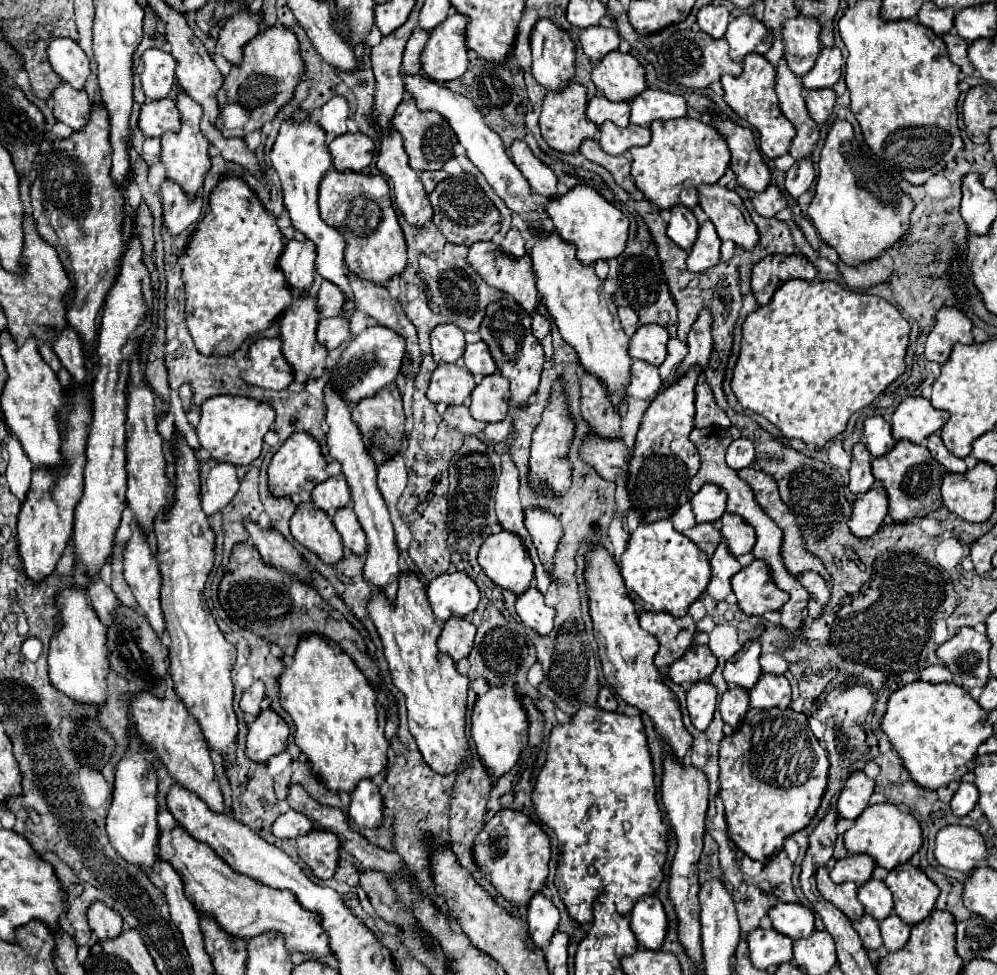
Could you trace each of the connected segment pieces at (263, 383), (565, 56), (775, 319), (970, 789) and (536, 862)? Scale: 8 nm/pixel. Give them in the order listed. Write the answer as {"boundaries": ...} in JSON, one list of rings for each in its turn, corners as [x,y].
{"boundaries":[[[[257,338],[249,346],[251,366],[241,370],[247,384],[271,390],[285,390],[293,382],[293,372],[281,354],[279,338]]],[[[539,20],[531,34],[531,50],[533,50],[533,78],[543,84],[547,90],[561,92],[575,78],[575,44],[569,32],[557,28],[551,20]]],[[[801,254],[767,256],[757,262],[751,276],[751,290],[761,306],[743,322],[741,354],[734,368],[731,388],[743,408],[763,414],[787,438],[799,438],[805,444],[821,448],[827,440],[845,430],[851,414],[869,406],[877,394],[905,372],[911,326],[887,300],[849,290],[837,282],[805,282],[815,276],[817,268]]],[[[961,782],[959,784],[959,790],[955,792],[953,800],[951,800],[951,810],[955,816],[967,816],[967,812],[977,804],[977,788],[975,784],[969,784],[969,782]]],[[[505,808],[497,812],[481,830],[481,836],[475,840],[475,860],[485,878],[503,894],[511,904],[525,906],[533,894],[545,886],[547,862],[551,856],[549,836],[539,824],[535,824],[523,812],[513,812]]]]}

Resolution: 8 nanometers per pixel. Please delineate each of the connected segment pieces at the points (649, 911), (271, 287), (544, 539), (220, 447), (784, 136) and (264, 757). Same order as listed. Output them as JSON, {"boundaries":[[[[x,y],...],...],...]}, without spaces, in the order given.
{"boundaries":[[[[643,896],[631,912],[631,930],[641,948],[659,950],[667,934],[667,916],[657,896]]],[[[223,178],[223,180],[215,186],[215,190],[211,192],[209,212],[207,212],[205,218],[199,222],[195,234],[191,236],[189,244],[185,246],[183,256],[177,258],[177,262],[181,264],[181,278],[183,278],[183,282],[185,282],[185,298],[187,298],[187,302],[185,302],[185,322],[187,322],[189,334],[191,334],[191,338],[195,340],[195,346],[199,348],[201,354],[205,354],[205,356],[229,356],[229,354],[233,354],[233,352],[243,344],[245,338],[249,338],[249,336],[259,336],[263,330],[267,330],[267,328],[289,308],[289,304],[293,302],[293,296],[291,296],[291,292],[287,290],[287,286],[285,286],[285,276],[283,276],[283,272],[281,272],[281,268],[279,268],[279,256],[281,256],[281,252],[283,252],[283,246],[285,246],[285,240],[283,240],[283,234],[281,234],[281,230],[279,230],[279,226],[277,226],[277,218],[275,218],[269,210],[263,208],[263,204],[261,204],[259,198],[251,192],[251,188],[249,188],[241,178]]],[[[533,508],[533,510],[525,510],[525,526],[533,538],[533,544],[537,546],[539,558],[547,570],[547,574],[553,574],[553,556],[557,550],[557,544],[563,536],[563,528],[559,524],[559,520],[545,510]]],[[[213,396],[201,406],[201,420],[197,424],[197,438],[217,462],[229,462],[235,466],[251,464],[263,448],[263,436],[269,432],[275,420],[275,410],[255,398],[245,396]]],[[[749,54],[743,60],[743,74],[733,78],[729,74],[721,76],[721,84],[725,90],[725,102],[733,108],[733,112],[747,120],[759,132],[759,146],[767,158],[779,158],[789,152],[791,140],[795,136],[793,124],[781,114],[779,100],[775,96],[775,66],[765,60],[765,56]]],[[[271,708],[263,710],[257,716],[257,720],[249,724],[245,754],[253,762],[267,762],[271,756],[287,748],[287,738],[289,738],[287,722]]]]}

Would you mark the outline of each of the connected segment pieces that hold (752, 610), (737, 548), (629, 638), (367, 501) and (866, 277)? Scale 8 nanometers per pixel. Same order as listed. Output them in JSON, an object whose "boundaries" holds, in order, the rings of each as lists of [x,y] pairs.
{"boundaries":[[[[753,560],[741,568],[731,580],[737,602],[745,614],[763,616],[769,610],[779,610],[789,600],[789,594],[779,590],[769,576],[769,568],[763,560]]],[[[723,514],[723,538],[729,544],[729,550],[733,556],[741,556],[753,550],[755,546],[755,530],[737,514]]],[[[595,546],[585,554],[583,576],[585,576],[587,596],[589,596],[589,614],[593,620],[593,632],[599,646],[599,660],[601,660],[607,682],[615,688],[619,698],[639,708],[641,712],[649,714],[663,742],[681,760],[691,746],[691,734],[683,726],[681,710],[679,710],[679,702],[675,694],[663,682],[659,670],[653,664],[659,642],[655,636],[651,636],[639,626],[639,614],[635,610],[633,600],[627,594],[625,582],[621,580],[619,564],[603,546]]],[[[329,384],[325,386],[325,408],[327,408],[325,420],[329,424],[329,432],[327,432],[329,454],[333,460],[337,460],[341,464],[341,470],[351,488],[353,510],[369,540],[363,576],[375,590],[383,592],[389,598],[389,602],[395,602],[397,582],[399,582],[399,548],[395,544],[395,532],[393,532],[387,504],[377,488],[377,464],[373,462],[373,458],[369,456],[369,450],[365,448],[361,430],[357,430],[357,424],[353,424],[353,420],[351,420],[349,404],[345,404],[345,400],[341,400],[341,396],[337,396],[337,392],[333,392],[333,388],[329,388]]],[[[883,254],[877,260],[871,260],[867,264],[859,264],[859,266],[847,266],[837,262],[839,272],[843,276],[843,280],[847,282],[847,286],[851,288],[871,288],[877,286],[881,282],[889,282],[891,274],[893,274],[893,260],[889,254]]]]}

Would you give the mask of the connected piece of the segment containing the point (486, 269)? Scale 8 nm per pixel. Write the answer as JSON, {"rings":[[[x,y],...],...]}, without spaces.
{"rings":[[[475,242],[469,248],[469,262],[489,286],[493,286],[493,288],[509,294],[511,298],[515,298],[523,310],[527,310],[529,314],[537,310],[537,304],[539,304],[541,296],[539,296],[539,290],[535,286],[535,276],[533,276],[531,244],[527,244],[525,256],[515,258],[515,256],[509,256],[507,252],[501,252],[501,248],[493,242]]]}

